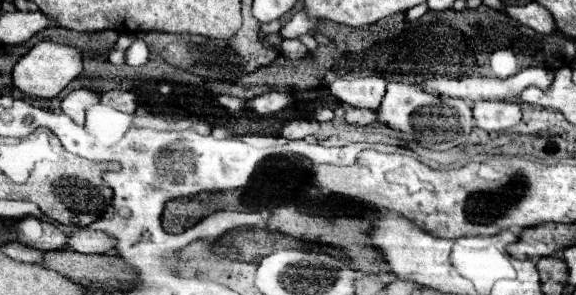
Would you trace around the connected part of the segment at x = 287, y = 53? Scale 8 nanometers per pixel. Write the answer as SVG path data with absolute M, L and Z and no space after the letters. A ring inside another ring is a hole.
M285 39L281 43L281 55L287 59L301 59L305 57L309 51L305 45L301 45L297 39Z

